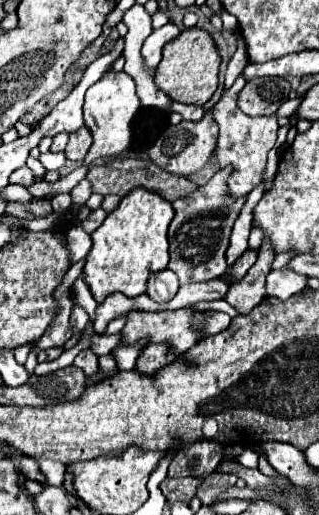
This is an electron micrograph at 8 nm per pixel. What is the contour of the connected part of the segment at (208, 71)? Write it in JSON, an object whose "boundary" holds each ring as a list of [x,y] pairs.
{"boundary":[[[192,27],[184,29],[174,41],[170,41],[170,45],[166,45],[162,61],[154,73],[154,83],[174,101],[204,105],[218,87],[218,67],[220,67],[220,57],[210,33]]]}

